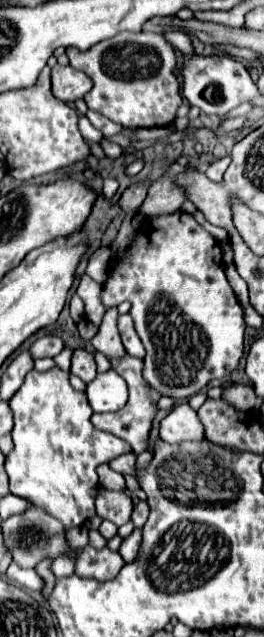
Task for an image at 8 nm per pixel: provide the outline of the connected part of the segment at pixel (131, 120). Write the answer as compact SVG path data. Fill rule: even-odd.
M118 33L116 37L108 41L100 41L92 45L92 49L80 51L76 47L68 47L66 55L70 59L70 65L78 71L84 71L92 81L94 87L84 95L84 101L88 107L108 119L112 119L118 125L124 127L168 127L168 123L174 121L176 109L182 105L180 95L180 81L176 75L176 55L172 45L158 33Z

